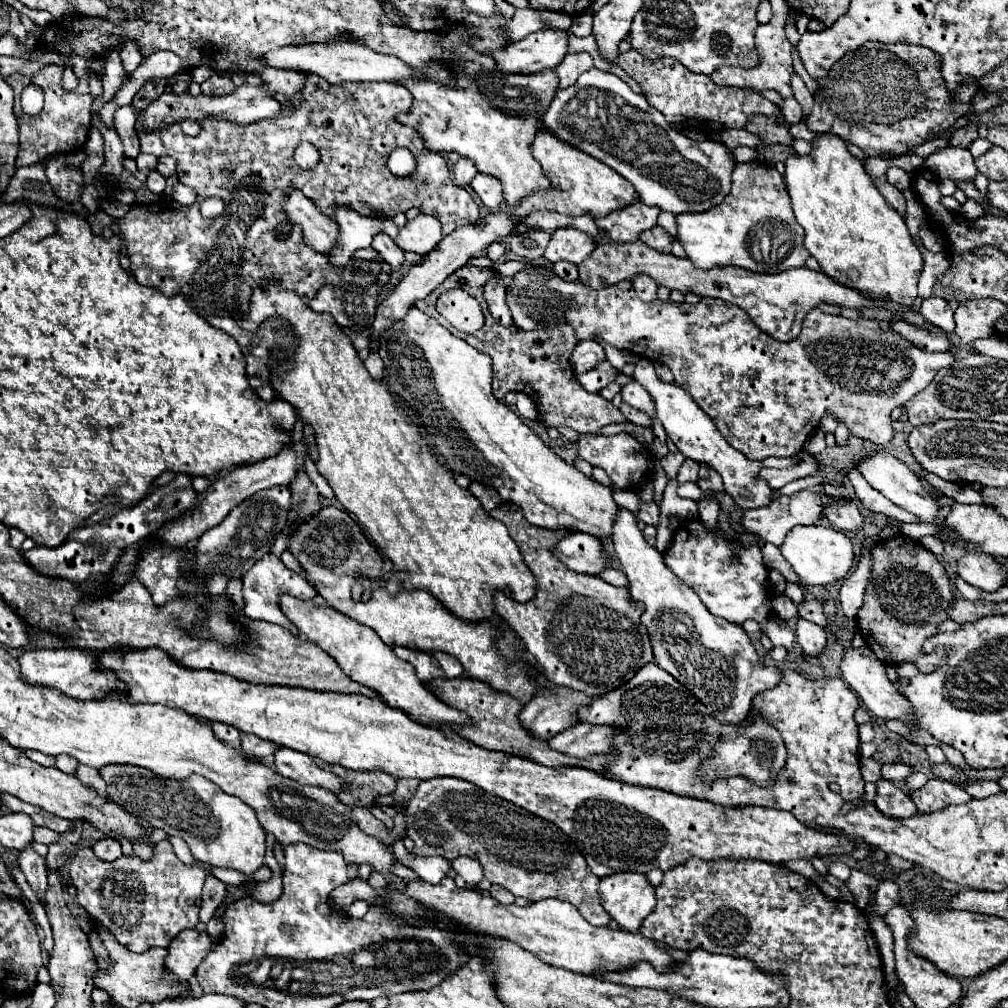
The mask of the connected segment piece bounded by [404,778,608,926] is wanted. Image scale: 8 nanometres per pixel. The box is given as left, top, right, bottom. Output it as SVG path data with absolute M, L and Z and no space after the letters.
M460 778L422 780L404 812L408 818L408 836L416 844L414 856L474 858L484 868L484 878L490 884L500 884L514 896L524 896L532 902L540 898L570 900L588 922L608 926L608 914L598 900L600 878L590 874L584 856L548 820Z

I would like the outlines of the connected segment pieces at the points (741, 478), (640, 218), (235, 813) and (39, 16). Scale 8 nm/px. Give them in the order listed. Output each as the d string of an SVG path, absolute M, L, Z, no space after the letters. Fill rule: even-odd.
M640 360L636 364L634 380L640 382L650 392L650 396L654 398L654 402L656 402L656 416L664 424L664 430L666 430L668 438L672 442L676 442L676 448L686 458L690 458L690 460L694 460L698 464L708 464L710 468L714 468L722 476L726 492L734 498L734 502L740 508L744 508L744 510L746 508L762 508L762 506L768 506L774 500L772 488L766 486L766 482L762 482L762 478L758 476L760 470L764 467L784 469L795 466L802 451L792 458L768 457L762 461L748 460L742 452L734 450L722 438L722 434L718 432L716 424L708 418L706 412L700 410L700 406L690 398L690 394L686 394L686 390L682 390L680 386L674 386L674 384L666 384L666 382L662 382L656 376L654 366L652 366L650 360Z
M636 200L632 206L616 210L604 218L598 218L596 226L612 242L636 242L644 230L656 226L658 214L660 214L658 208L646 206L640 200Z
M104 766L98 770L108 784L108 798L136 818L148 820L154 828L182 838L196 860L210 866L232 868L252 876L264 864L266 832L256 820L254 810L236 796L228 796L202 776L192 774L184 780L158 778L158 774L138 766Z
M20 6L20 12L26 14L26 16L28 16L36 26L40 26L40 28L46 28L46 24L52 20L50 14L40 12L40 10L30 10L30 8L26 8L26 6Z

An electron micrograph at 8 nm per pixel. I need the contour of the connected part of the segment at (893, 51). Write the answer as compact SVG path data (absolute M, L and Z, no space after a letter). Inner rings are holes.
M868 42L852 54L846 54L828 74L828 86L822 82L822 92L814 96L814 110L810 116L804 118L804 124L814 134L836 134L864 150L866 156L882 156L890 152L892 156L904 154L914 146L920 146L928 140L928 132L944 132L948 130L960 116L972 110L972 98L978 92L978 84L966 82L960 92L958 100L954 100L946 84L942 84L940 76L940 58L928 52L922 46L914 44L896 44L884 46L876 42Z

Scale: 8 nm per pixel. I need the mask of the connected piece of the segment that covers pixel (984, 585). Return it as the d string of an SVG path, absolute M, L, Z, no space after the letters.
M966 554L958 560L958 576L962 576L968 584L984 590L996 592L1006 584L1006 570L998 566L994 556L982 554Z

